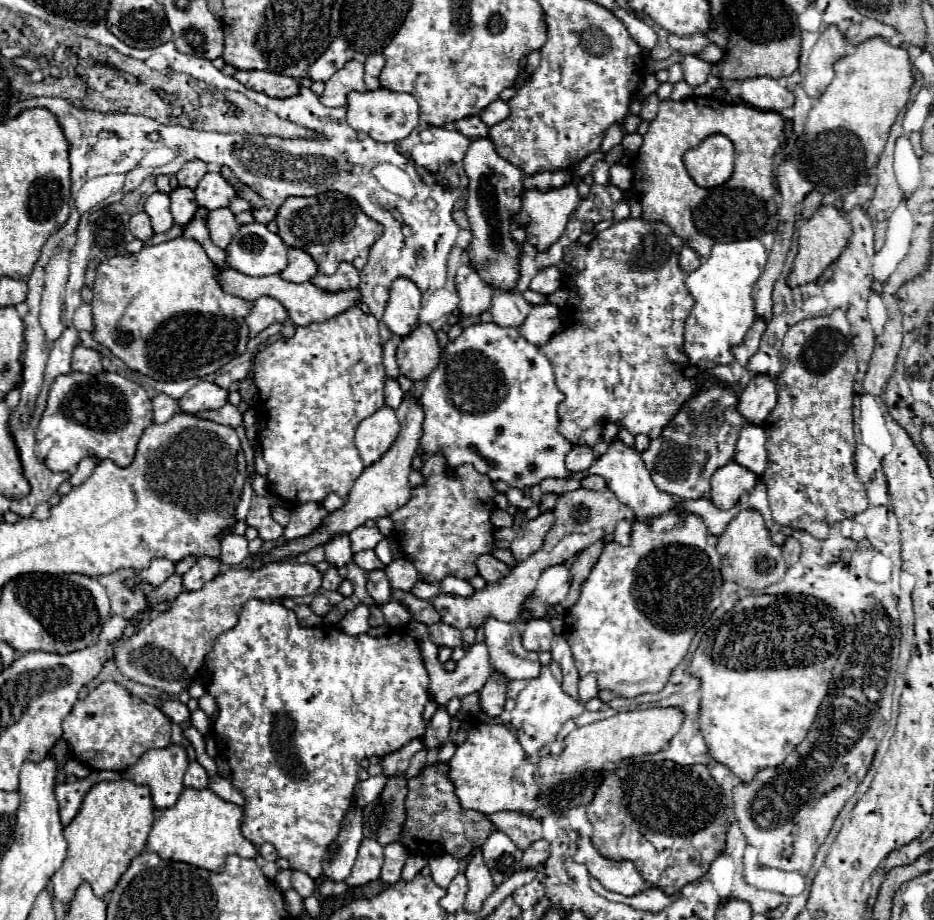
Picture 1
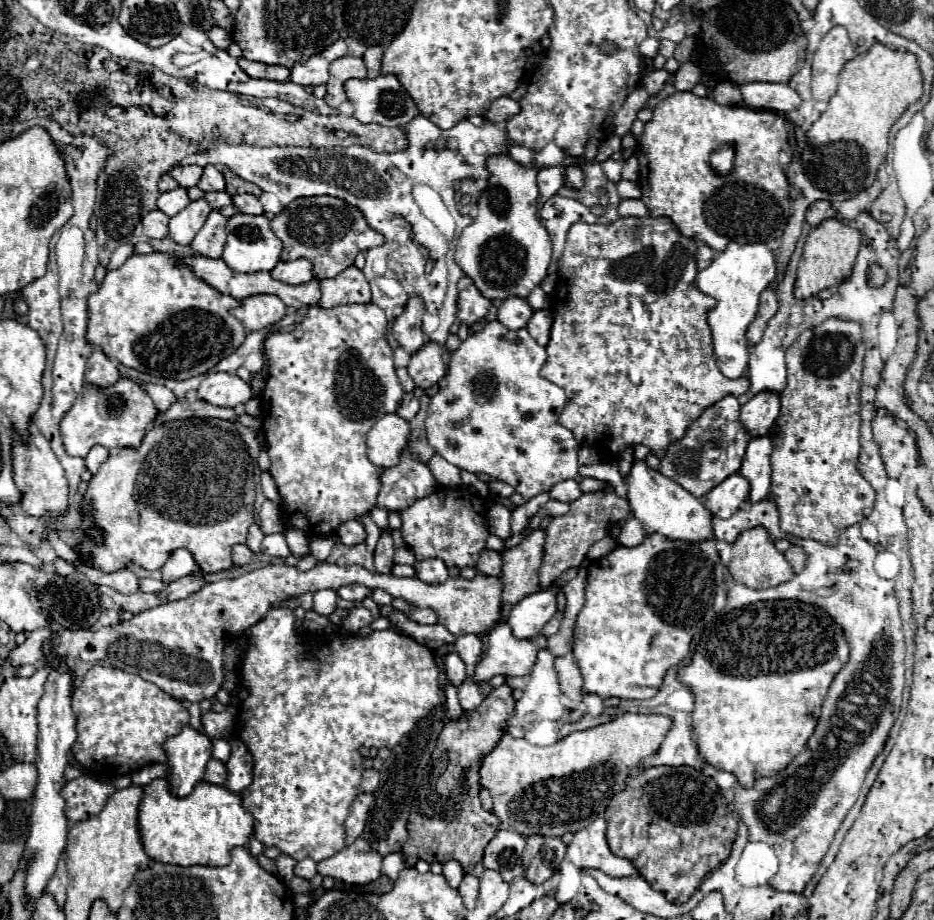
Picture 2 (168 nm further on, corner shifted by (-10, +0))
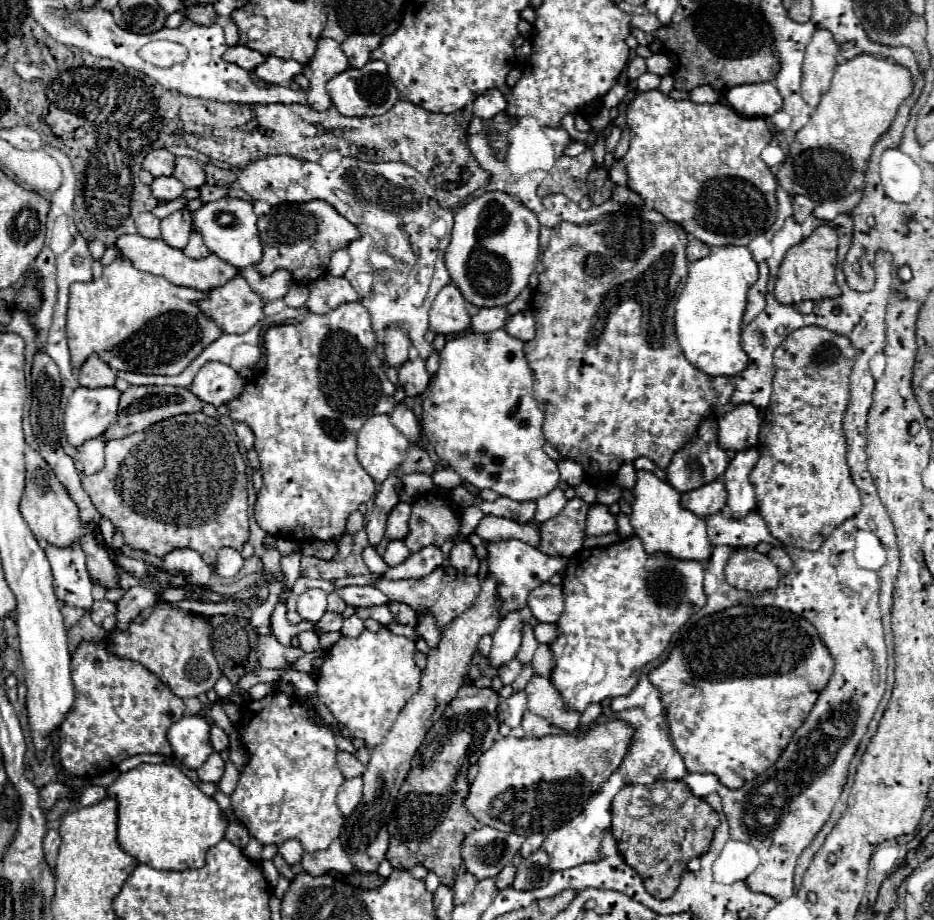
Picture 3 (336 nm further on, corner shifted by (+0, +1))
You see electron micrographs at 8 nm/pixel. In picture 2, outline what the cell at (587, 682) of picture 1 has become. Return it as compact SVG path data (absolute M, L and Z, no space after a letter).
M586 694L584 696L584 706L586 706L586 712L592 714L592 716L600 716L602 710L604 710L602 698L598 698L598 694Z

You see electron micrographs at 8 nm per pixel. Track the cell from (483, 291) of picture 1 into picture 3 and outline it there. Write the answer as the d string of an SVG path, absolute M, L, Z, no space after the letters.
M452 283L436 295L428 311L428 321L436 335L452 335L468 329L470 315L466 311L466 299Z

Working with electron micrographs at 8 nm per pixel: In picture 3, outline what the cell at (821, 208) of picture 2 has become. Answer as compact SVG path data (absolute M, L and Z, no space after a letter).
M796 195L794 201L792 201L792 205L794 205L794 221L802 223L814 211L816 201L812 201L812 199L804 197L804 195Z

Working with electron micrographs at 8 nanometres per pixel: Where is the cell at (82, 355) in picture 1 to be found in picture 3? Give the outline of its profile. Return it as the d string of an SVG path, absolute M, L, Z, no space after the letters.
M92 355L80 367L80 385L82 387L112 387L114 381L116 381L116 371L110 369L96 355Z

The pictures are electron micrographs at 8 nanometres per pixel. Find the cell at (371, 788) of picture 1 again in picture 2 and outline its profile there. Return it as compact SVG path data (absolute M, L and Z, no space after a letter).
M374 768L366 770L364 778L362 778L362 784L360 784L360 790L362 792L374 792L378 788L378 782L380 782L380 774Z

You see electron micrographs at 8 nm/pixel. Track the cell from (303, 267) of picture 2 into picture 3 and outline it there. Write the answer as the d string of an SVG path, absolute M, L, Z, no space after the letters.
M248 265L248 267L240 269L240 275L248 281L248 285L252 287L254 293L260 293L260 299L264 303L282 299L288 293L290 285L292 285L292 275L288 271L276 271L268 277L262 277L254 269L254 265Z

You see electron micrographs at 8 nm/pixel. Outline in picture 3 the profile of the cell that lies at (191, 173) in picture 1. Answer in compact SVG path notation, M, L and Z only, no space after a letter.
M166 149L150 151L150 153L144 157L142 167L144 167L146 171L150 171L154 177L172 175L172 171L174 171L174 155L168 153Z

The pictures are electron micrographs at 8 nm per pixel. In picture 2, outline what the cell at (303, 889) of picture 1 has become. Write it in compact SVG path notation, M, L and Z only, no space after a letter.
M304 858L304 860L296 862L296 866L294 866L294 874L300 876L300 878L304 878L304 880L312 880L312 878L318 874L318 870L316 870L316 862L314 862L312 858Z

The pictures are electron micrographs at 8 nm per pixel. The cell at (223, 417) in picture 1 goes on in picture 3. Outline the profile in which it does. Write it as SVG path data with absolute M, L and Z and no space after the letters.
M132 385L120 395L120 413L116 419L116 425L110 425L104 431L104 439L122 439L136 431L144 431L148 425L158 423L162 419L168 419L172 415L180 413L196 413L202 411L202 401L186 387L174 387L174 385Z

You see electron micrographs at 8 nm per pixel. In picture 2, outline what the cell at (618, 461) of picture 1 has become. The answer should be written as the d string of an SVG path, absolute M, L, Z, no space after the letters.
M634 460L630 472L626 474L626 488L628 488L626 498L630 502L630 508L648 534L656 532L670 540L686 540L686 542L712 538L712 524L710 524L712 516L700 504L700 500L692 496L688 490L684 490L680 484L676 484L674 480L660 474L658 470L652 470L644 460Z

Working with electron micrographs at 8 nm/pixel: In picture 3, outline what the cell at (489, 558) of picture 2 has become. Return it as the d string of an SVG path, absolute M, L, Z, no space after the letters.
M458 541L452 549L450 549L450 563L454 569L458 569L460 573L466 575L476 575L478 573L478 565L480 559L474 553L474 547L468 541Z

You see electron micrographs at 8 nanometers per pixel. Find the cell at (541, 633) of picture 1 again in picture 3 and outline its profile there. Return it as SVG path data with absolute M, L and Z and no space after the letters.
M544 583L528 595L528 607L540 623L556 623L564 611L564 593L560 585Z

